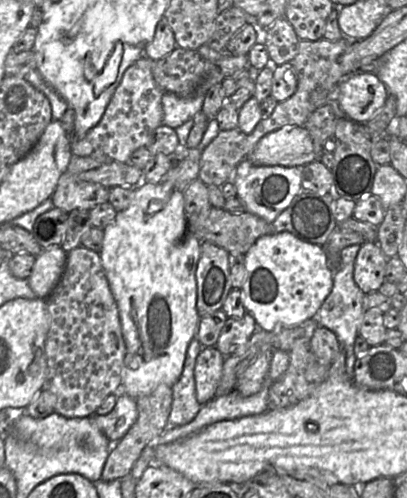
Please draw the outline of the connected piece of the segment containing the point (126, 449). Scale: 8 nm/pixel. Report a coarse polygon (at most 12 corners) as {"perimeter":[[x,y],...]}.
{"perimeter":[[160,384],[136,400],[138,417],[114,443],[101,479],[130,475],[164,432],[173,389]]}

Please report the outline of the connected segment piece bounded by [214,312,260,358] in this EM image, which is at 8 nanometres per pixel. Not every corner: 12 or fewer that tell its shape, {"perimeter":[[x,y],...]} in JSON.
{"perimeter":[[249,312],[227,317],[216,347],[230,356],[260,327]]}

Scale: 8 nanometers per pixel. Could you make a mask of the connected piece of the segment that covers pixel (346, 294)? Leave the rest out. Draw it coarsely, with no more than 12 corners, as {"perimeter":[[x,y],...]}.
{"perimeter":[[362,245],[340,253],[333,288],[312,318],[332,330],[354,380],[356,337],[367,296],[354,280]]}

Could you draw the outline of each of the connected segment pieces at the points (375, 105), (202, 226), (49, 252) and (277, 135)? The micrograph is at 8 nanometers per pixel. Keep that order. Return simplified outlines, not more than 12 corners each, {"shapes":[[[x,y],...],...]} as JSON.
{"shapes":[[[372,72],[337,86],[341,109],[366,123],[385,104],[386,86]],[[213,206],[187,222],[200,242],[245,255],[271,223]],[[43,248],[27,280],[47,301],[62,277],[67,253]],[[304,126],[263,136],[255,166],[303,167],[317,159]]]}

